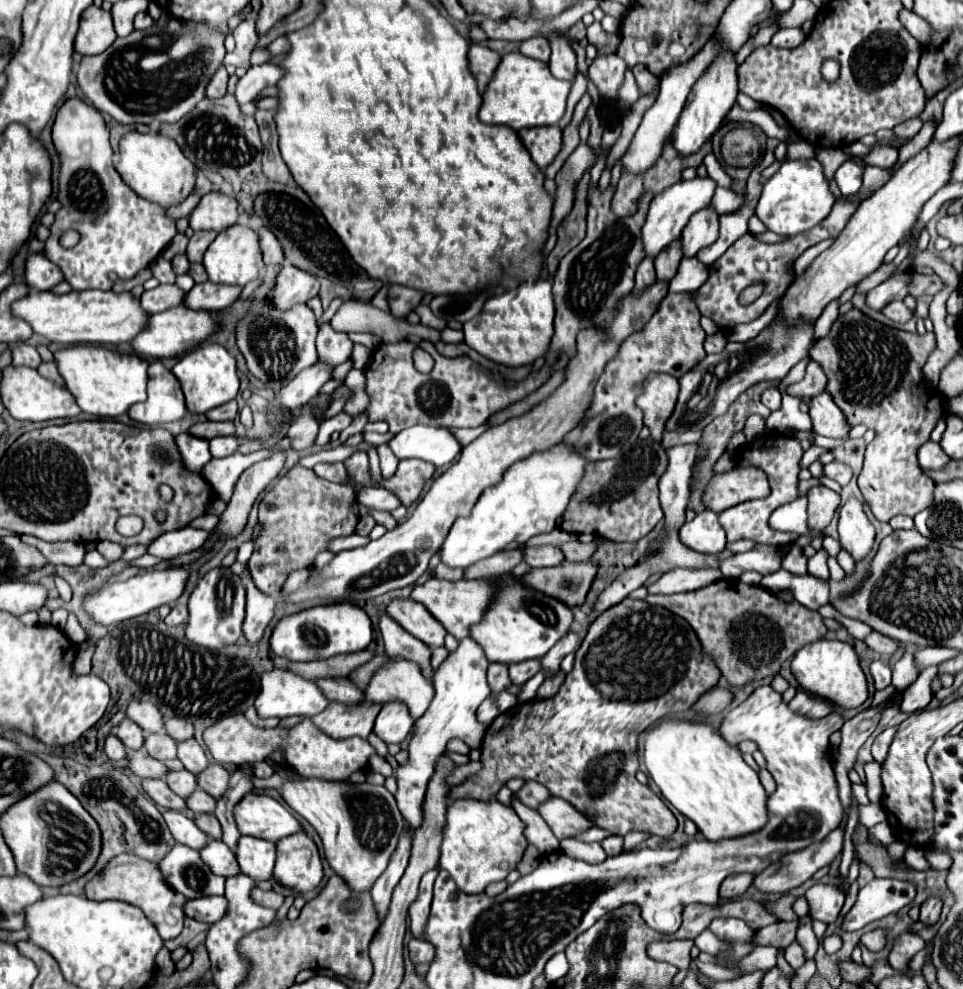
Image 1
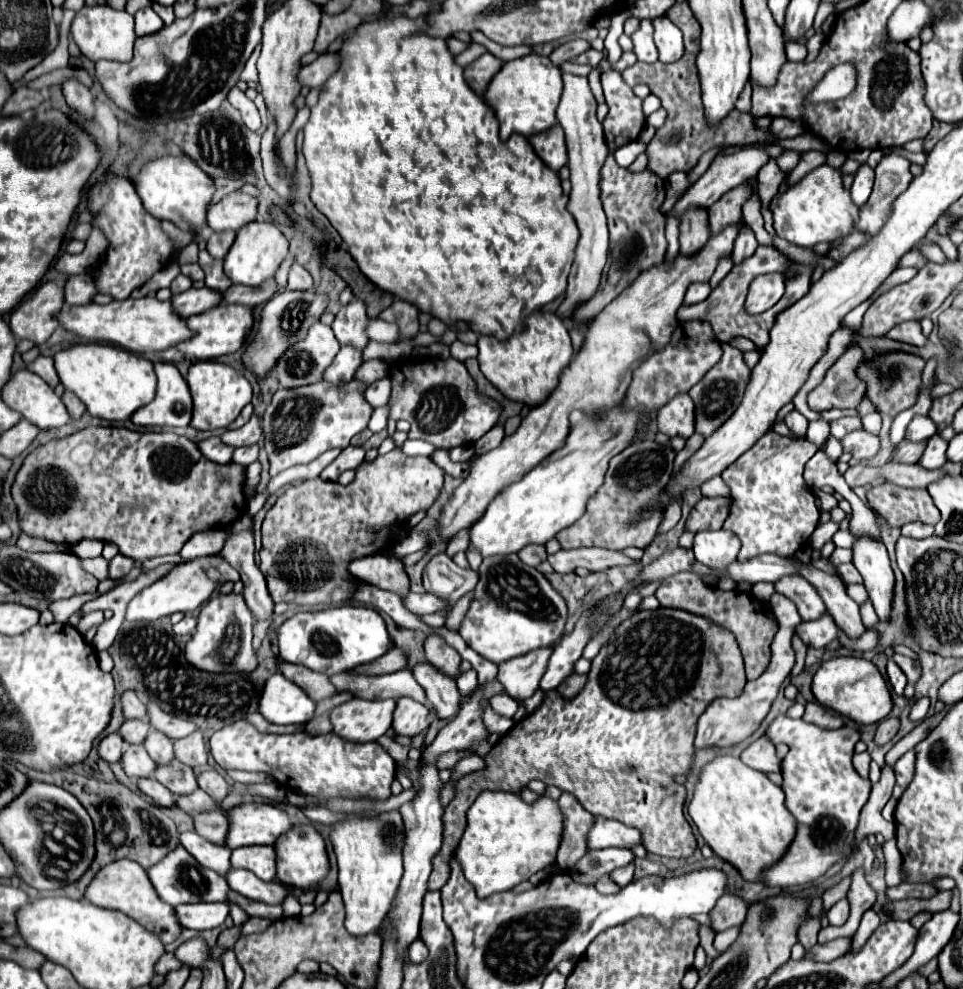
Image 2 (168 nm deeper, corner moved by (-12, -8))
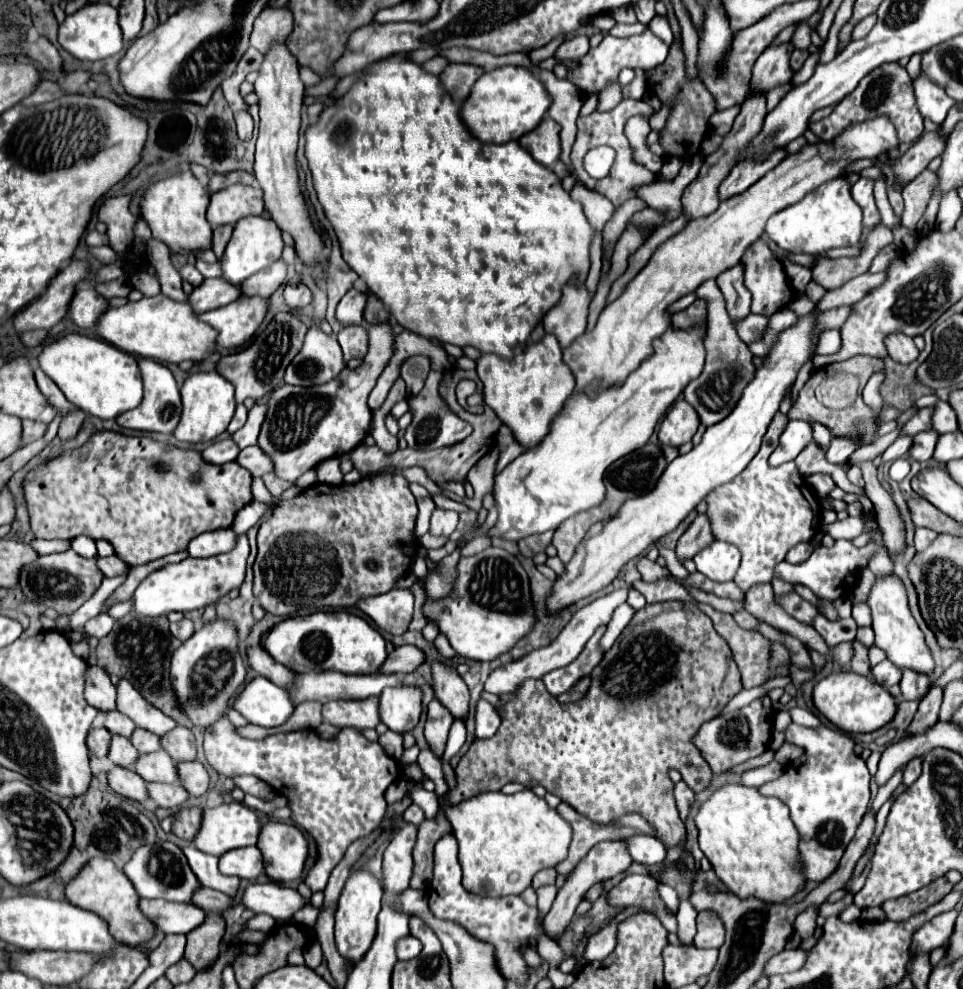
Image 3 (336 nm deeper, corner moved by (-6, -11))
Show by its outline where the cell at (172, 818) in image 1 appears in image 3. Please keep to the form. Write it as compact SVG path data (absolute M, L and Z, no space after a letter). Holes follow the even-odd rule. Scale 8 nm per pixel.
M186 844L182 848L182 852L188 858L190 868L192 868L192 872L196 874L196 878L200 880L202 886L220 890L220 892L224 892L228 896L236 896L238 886L240 886L240 878L236 878L236 876L224 876L218 870L218 858L216 856L200 852L194 844Z

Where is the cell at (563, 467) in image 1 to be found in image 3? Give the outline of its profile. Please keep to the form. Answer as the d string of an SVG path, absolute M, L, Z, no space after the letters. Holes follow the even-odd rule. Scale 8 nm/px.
M668 328L660 340L654 344L654 356L644 360L640 368L628 374L628 380L622 384L622 388L614 388L614 392L600 392L600 396L592 400L584 400L584 396L576 396L576 400L568 398L568 412L564 416L556 418L556 424L552 424L550 432L544 436L540 444L520 454L514 462L510 462L494 482L494 506L498 510L498 520L494 528L490 528L490 536L498 536L502 540L518 542L532 534L542 534L548 530L556 530L566 518L574 516L576 512L588 510L594 504L600 504L604 500L604 482L602 476L606 468L622 458L624 454L630 454L644 446L648 438L652 436L658 418L666 412L666 408L680 396L680 392L686 388L690 380L700 376L704 366L704 346L702 346L704 332L696 336L696 332L676 332L674 328Z

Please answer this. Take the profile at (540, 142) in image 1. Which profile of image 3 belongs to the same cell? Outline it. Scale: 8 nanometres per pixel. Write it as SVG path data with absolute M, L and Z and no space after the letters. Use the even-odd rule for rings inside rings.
M546 116L538 128L524 134L520 140L520 146L532 154L532 158L546 168L552 168L552 164L560 158L562 146L560 146L560 124L554 122L550 116Z

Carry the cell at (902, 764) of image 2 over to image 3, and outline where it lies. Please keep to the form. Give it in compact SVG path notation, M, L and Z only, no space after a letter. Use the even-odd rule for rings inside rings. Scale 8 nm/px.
M914 758L902 772L902 784L910 786L920 776L920 770L922 770L922 758Z

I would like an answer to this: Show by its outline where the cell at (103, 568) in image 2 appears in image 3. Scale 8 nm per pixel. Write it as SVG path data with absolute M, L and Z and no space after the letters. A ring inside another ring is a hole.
M108 556L108 558L98 558L96 560L98 564L98 570L106 576L106 578L112 578L112 576L118 576L122 574L128 566L118 558L118 556Z

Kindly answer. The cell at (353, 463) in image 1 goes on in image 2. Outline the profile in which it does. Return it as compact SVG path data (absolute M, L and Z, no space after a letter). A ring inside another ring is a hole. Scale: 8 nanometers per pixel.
M400 449L378 455L372 463L362 463L350 485L322 481L320 477L292 485L278 497L262 523L260 571L268 581L268 591L274 603L294 605L340 605L354 597L354 581L348 563L360 557L386 553L396 545L396 531L404 529L410 515L428 509L438 497L444 481L444 471L430 457L406 457Z

